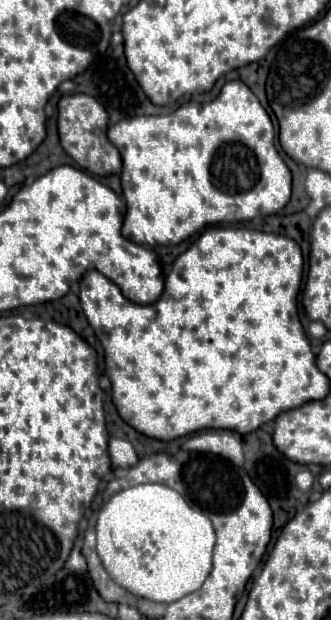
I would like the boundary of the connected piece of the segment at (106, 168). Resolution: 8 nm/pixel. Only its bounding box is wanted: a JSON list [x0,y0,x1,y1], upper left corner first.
[57,93,123,177]

